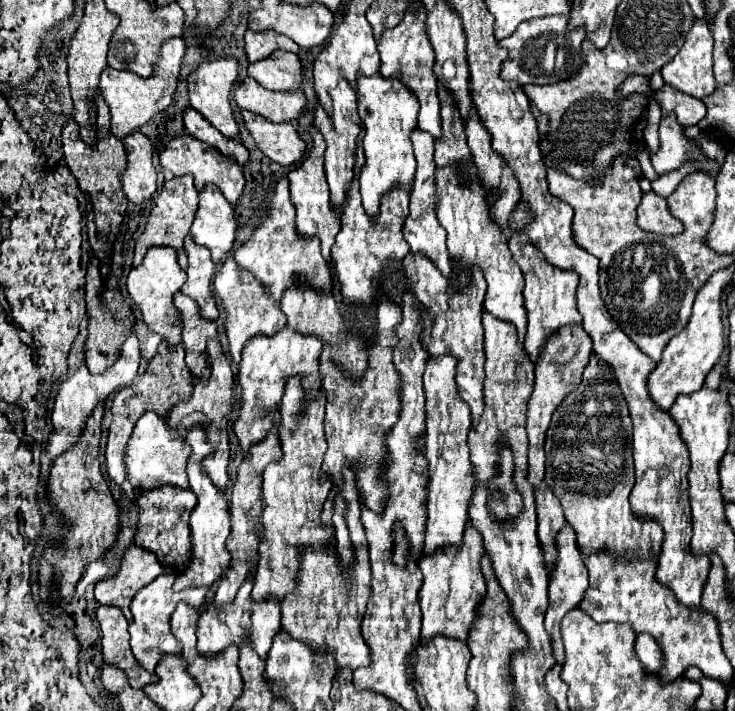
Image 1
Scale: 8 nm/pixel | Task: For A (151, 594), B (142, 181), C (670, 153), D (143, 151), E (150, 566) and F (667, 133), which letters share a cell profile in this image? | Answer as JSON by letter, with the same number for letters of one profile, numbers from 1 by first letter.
{"A":1,"B":2,"C":3,"D":2,"E":4,"F":3}

